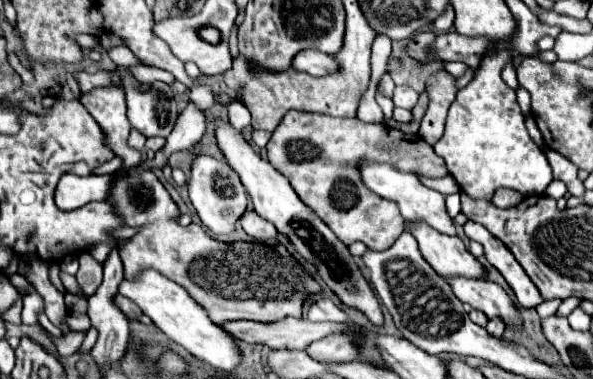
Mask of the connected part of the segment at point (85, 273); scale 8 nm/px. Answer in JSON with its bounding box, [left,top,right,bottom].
[77,251,103,297]

